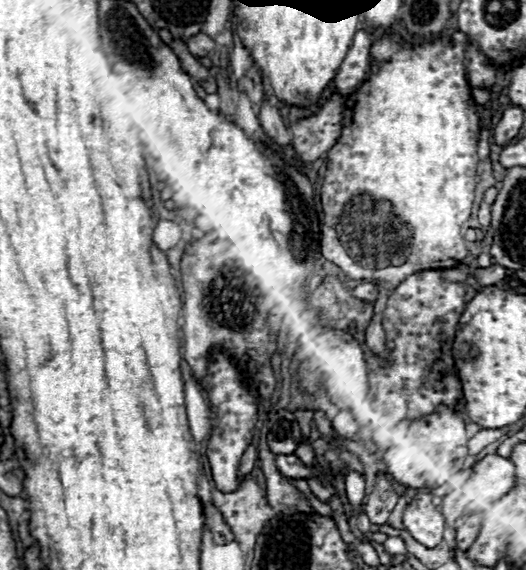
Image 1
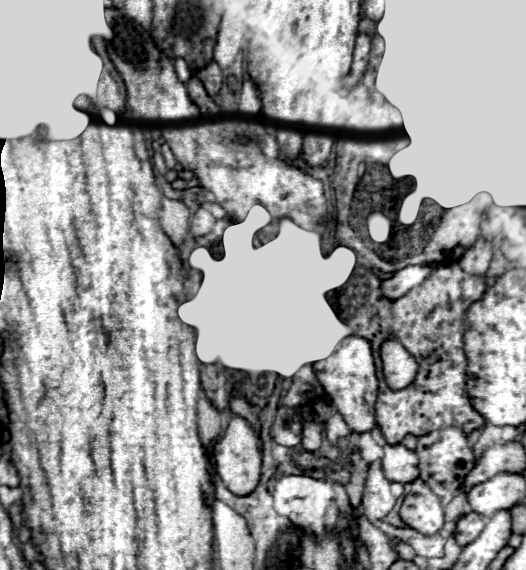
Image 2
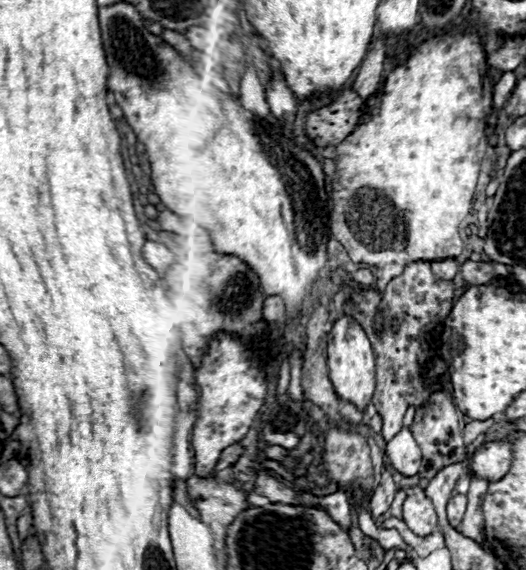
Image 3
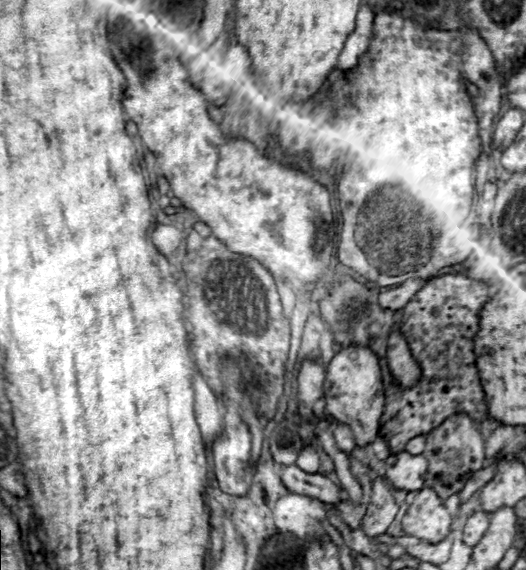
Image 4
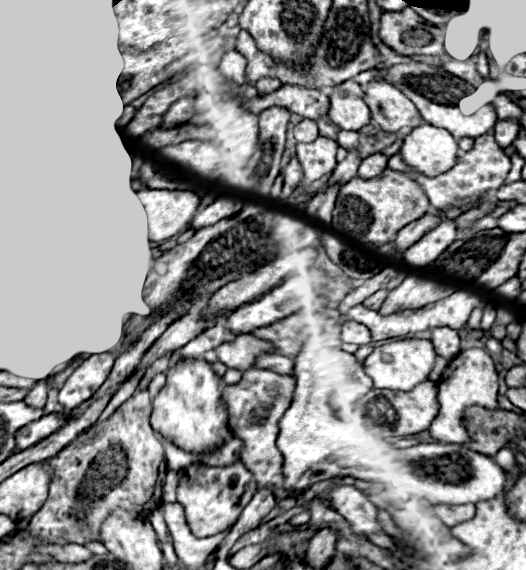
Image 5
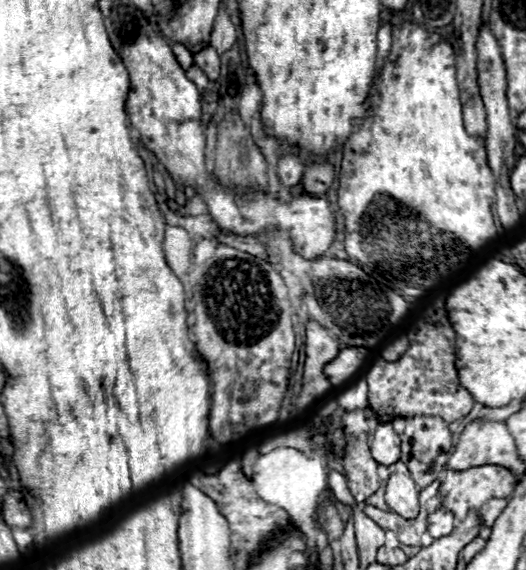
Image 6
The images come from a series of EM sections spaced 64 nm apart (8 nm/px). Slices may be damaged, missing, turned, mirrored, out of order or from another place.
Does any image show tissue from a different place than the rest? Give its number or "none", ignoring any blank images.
5

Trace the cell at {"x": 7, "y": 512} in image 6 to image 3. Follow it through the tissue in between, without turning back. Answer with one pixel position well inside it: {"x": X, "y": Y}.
{"x": 10, "y": 477}

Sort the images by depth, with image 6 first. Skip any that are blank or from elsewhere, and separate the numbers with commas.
6, 2, 4, 1, 3

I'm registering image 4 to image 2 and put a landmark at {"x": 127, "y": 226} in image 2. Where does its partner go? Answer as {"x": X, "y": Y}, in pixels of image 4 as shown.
{"x": 125, "y": 246}

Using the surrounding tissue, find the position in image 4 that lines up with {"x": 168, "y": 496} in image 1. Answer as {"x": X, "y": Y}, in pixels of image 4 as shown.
{"x": 171, "y": 492}

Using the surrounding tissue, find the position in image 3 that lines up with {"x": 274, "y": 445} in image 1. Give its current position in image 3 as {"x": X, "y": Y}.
{"x": 271, "y": 439}

